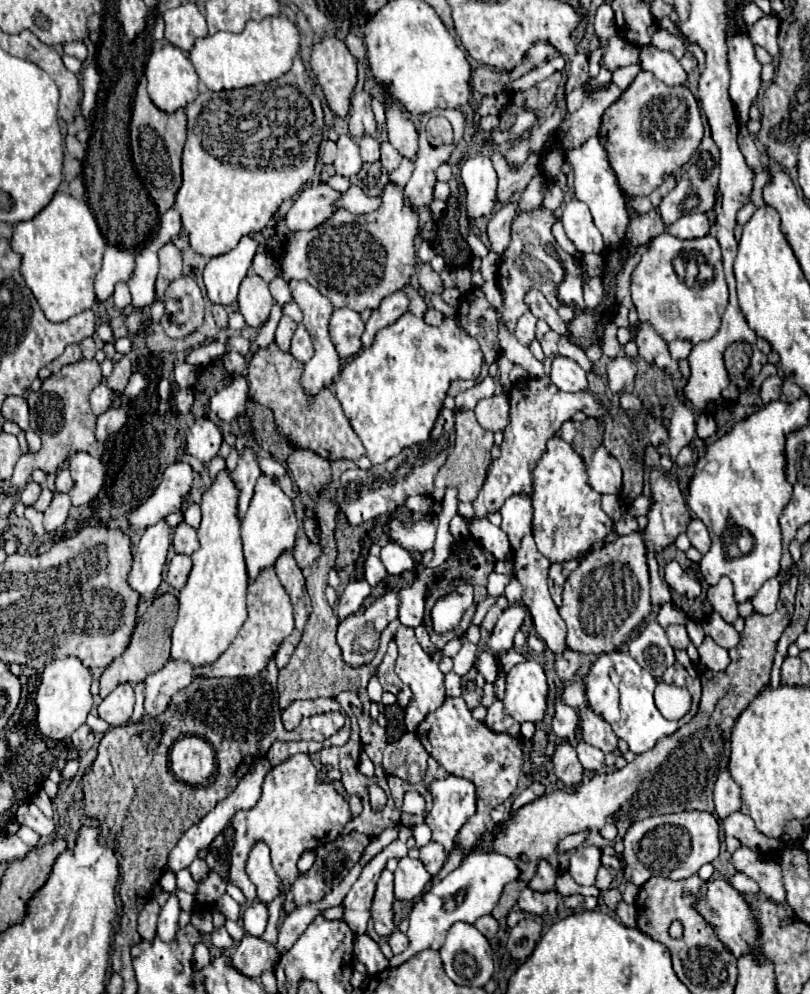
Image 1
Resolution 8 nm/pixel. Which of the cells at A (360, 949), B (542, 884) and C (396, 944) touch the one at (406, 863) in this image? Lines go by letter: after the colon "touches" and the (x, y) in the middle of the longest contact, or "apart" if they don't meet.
A: apart
B: apart
C: apart

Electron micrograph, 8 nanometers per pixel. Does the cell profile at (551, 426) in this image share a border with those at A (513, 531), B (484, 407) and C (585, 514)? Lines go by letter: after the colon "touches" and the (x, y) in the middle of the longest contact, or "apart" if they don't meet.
A: touches (507, 498)
B: touches (509, 411)
C: touches (538, 461)

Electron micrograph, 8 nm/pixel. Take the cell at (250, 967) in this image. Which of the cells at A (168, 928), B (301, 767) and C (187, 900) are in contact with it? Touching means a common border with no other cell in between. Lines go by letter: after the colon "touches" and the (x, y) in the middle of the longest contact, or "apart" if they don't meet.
A: apart
B: touches (266, 941)
C: apart

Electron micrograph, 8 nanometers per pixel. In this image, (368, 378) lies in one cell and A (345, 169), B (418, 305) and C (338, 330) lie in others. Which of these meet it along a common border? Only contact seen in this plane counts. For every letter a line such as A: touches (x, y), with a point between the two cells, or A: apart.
A: apart
B: touches (414, 313)
C: touches (354, 355)

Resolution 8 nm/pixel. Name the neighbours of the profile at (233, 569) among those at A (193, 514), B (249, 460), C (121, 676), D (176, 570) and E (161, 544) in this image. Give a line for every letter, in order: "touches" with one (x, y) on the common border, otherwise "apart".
A: touches (200, 516)
B: touches (238, 495)
C: touches (170, 642)
D: touches (188, 574)
E: apart

